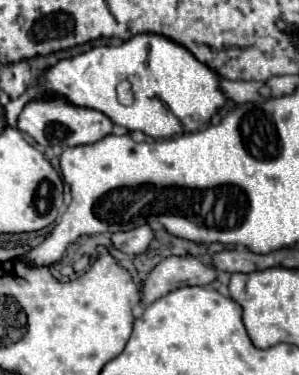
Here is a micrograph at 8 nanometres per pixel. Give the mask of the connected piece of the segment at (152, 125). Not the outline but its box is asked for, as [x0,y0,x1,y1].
[22,33,228,139]

